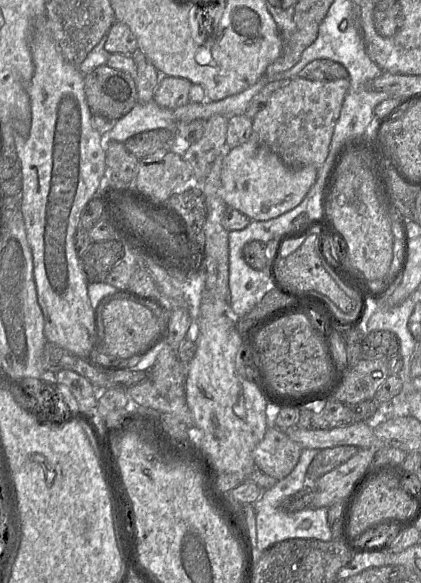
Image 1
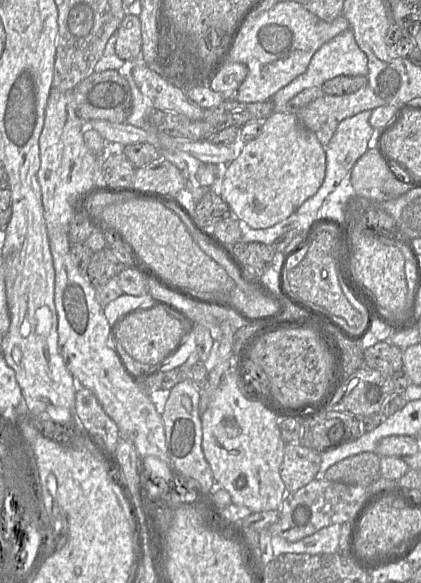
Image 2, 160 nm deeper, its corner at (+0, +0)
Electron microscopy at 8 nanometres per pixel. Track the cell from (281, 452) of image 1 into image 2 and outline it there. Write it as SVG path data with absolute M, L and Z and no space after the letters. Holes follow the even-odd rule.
M286 443L280 466L281 479L289 492L295 492L317 476L321 453L300 443Z

